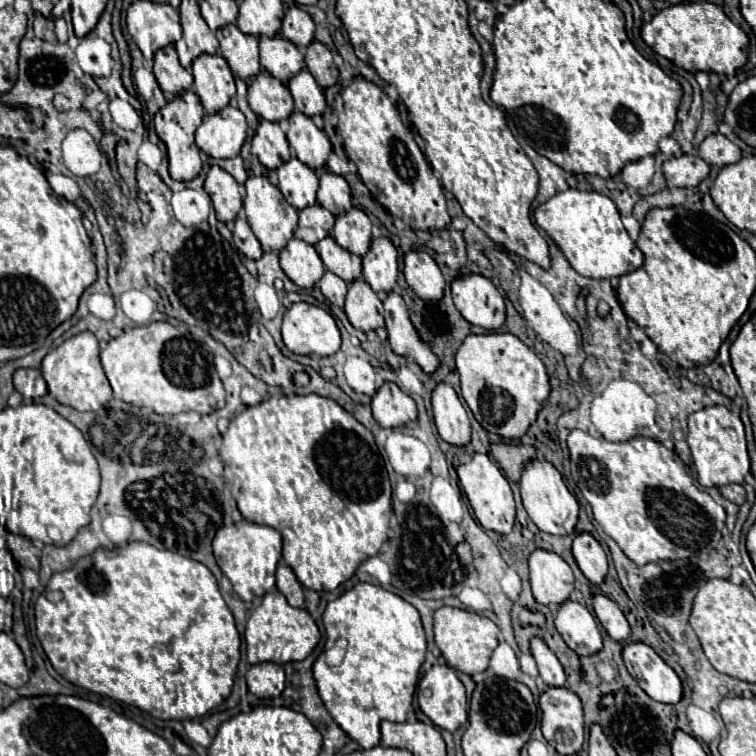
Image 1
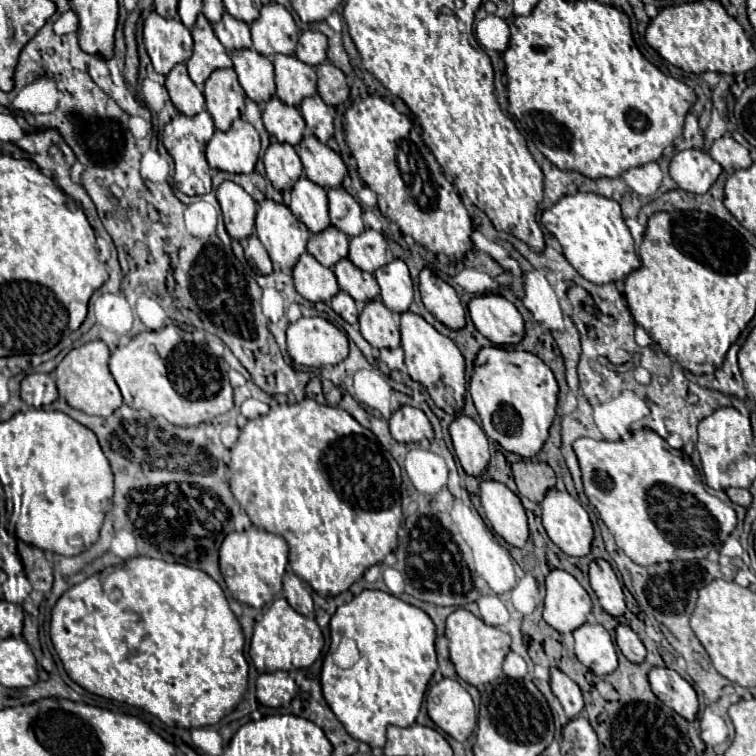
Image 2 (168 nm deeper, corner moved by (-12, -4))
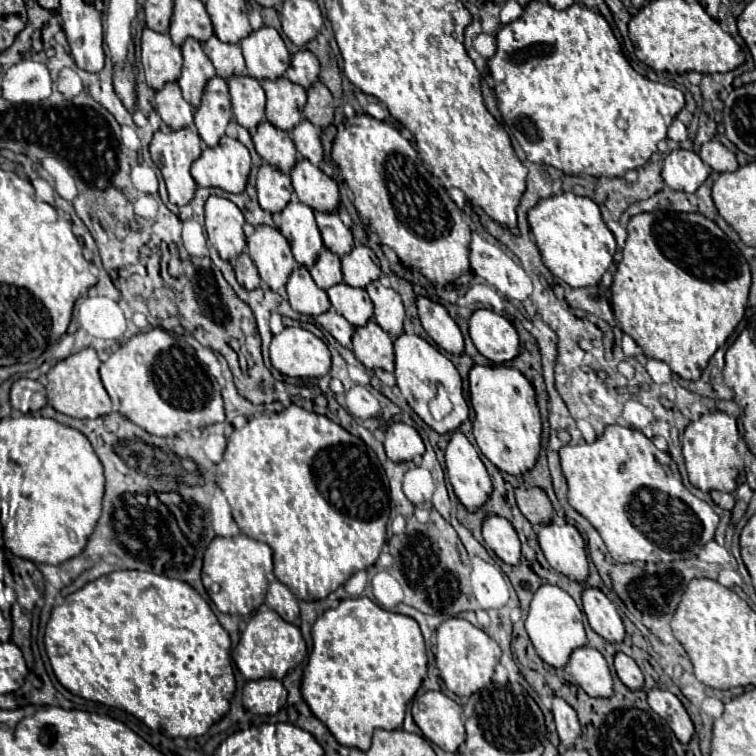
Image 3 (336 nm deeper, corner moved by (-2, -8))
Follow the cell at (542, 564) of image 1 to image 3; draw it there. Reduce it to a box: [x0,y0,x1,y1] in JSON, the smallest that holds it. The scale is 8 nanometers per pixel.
[526,583,586,669]

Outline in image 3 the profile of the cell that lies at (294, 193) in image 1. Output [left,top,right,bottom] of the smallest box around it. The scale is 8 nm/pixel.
[280,199,324,269]

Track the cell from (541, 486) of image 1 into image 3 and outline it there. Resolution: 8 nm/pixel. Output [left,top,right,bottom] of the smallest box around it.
[538,525,588,583]

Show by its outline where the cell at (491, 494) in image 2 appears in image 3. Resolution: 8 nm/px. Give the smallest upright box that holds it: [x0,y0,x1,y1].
[482,517,520,565]

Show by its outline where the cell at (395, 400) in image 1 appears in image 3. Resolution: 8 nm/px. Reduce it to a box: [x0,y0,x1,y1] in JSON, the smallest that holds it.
[384,423,424,463]

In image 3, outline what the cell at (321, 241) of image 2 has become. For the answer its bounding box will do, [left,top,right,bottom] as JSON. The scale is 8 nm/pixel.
[310,249,342,289]

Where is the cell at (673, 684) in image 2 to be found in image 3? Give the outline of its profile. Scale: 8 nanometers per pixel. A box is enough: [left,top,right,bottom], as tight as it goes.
[648,689,694,745]

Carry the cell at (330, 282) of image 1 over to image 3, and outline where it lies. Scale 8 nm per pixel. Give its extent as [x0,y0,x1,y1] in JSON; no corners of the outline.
[316,309,354,349]

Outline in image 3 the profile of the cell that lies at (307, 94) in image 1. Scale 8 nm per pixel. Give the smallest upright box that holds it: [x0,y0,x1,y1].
[290,121,324,165]

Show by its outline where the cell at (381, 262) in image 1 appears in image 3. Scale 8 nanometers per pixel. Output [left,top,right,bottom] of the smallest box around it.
[368,281,404,339]

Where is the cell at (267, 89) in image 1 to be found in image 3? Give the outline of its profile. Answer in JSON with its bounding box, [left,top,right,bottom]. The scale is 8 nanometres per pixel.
[252,121,296,173]

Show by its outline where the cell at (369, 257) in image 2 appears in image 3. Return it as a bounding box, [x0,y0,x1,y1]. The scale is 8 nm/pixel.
[342,245,382,289]

